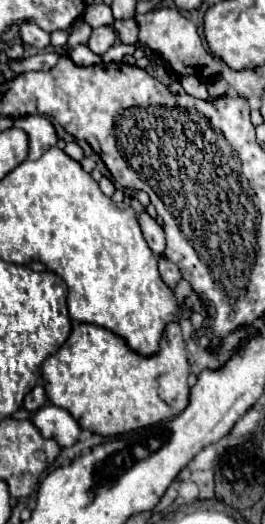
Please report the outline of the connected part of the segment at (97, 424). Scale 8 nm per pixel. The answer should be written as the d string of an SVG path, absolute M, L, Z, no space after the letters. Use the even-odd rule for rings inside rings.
M78 324L68 340L60 346L60 350L48 356L42 364L42 384L48 400L68 410L78 420L82 430L90 430L100 436L134 432L138 428L146 428L178 416L188 404L188 374L190 368L186 360L186 344L178 324L170 324L166 328L160 342L160 352L150 358L132 352L122 338L106 328L100 328L96 324Z

